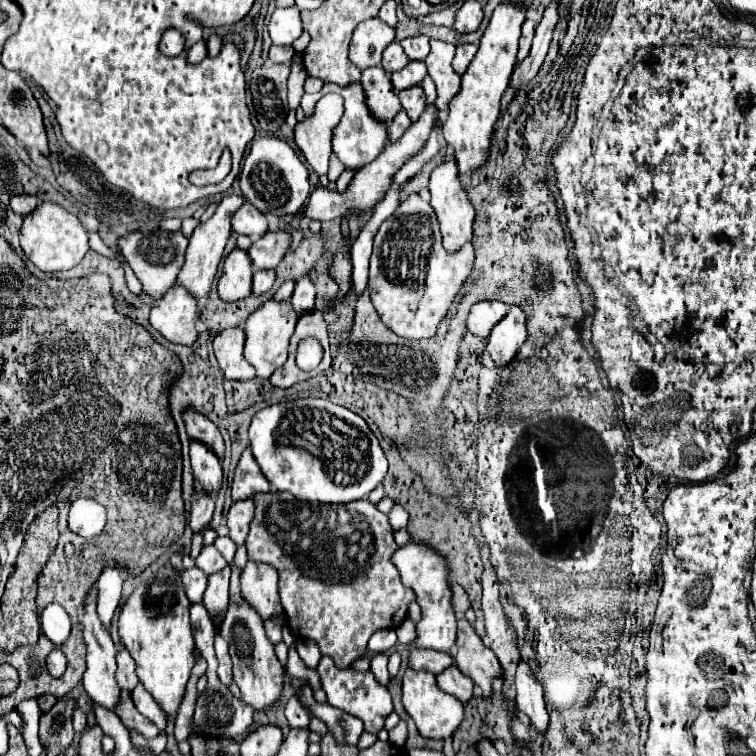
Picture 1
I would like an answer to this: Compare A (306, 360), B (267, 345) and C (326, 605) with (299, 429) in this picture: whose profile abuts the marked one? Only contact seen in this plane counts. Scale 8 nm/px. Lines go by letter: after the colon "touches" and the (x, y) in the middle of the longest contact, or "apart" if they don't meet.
A: apart
B: apart
C: touches (317, 500)

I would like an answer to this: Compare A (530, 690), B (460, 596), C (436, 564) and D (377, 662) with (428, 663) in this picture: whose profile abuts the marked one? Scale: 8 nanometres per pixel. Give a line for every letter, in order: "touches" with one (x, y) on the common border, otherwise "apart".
A: apart
B: apart
C: touches (432, 648)
D: apart

